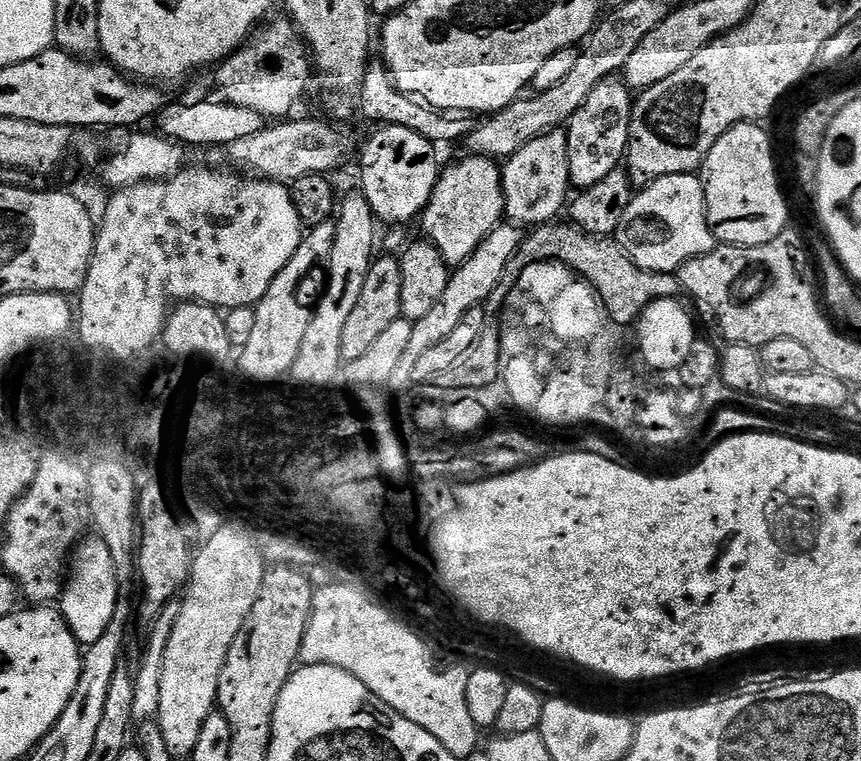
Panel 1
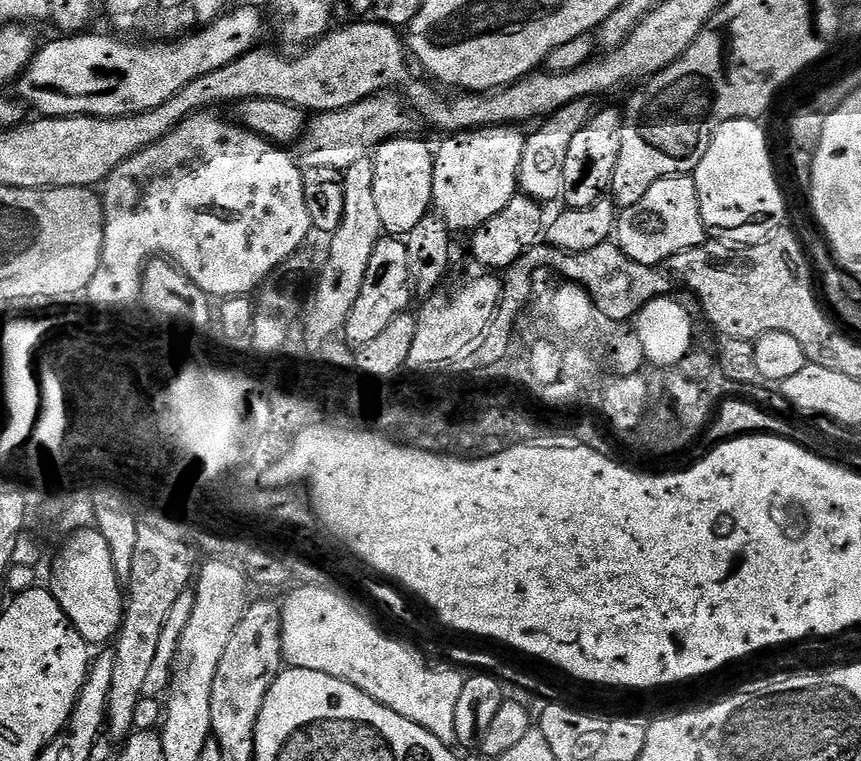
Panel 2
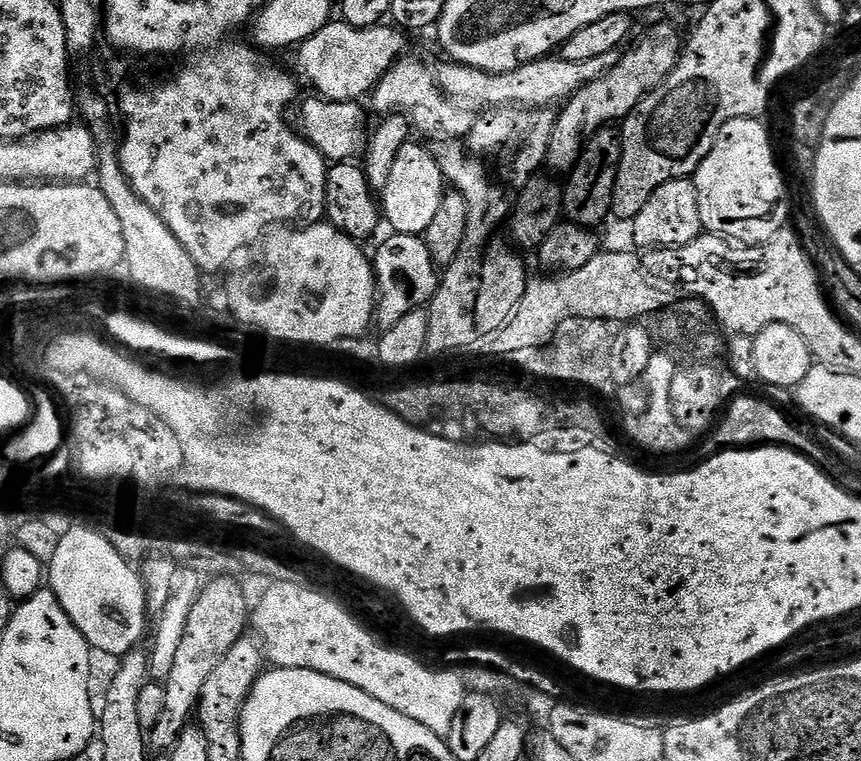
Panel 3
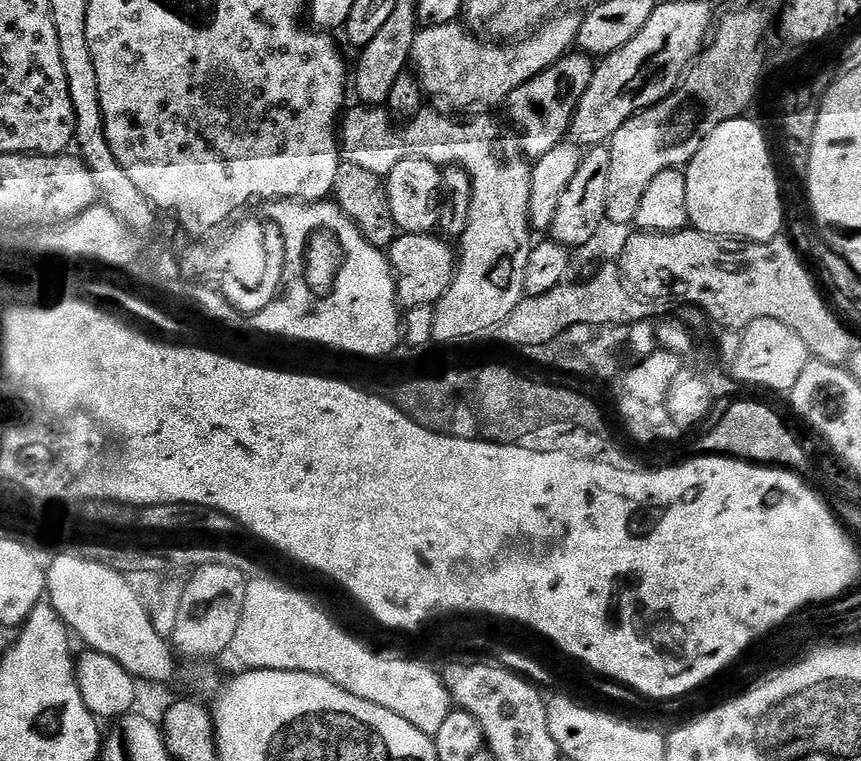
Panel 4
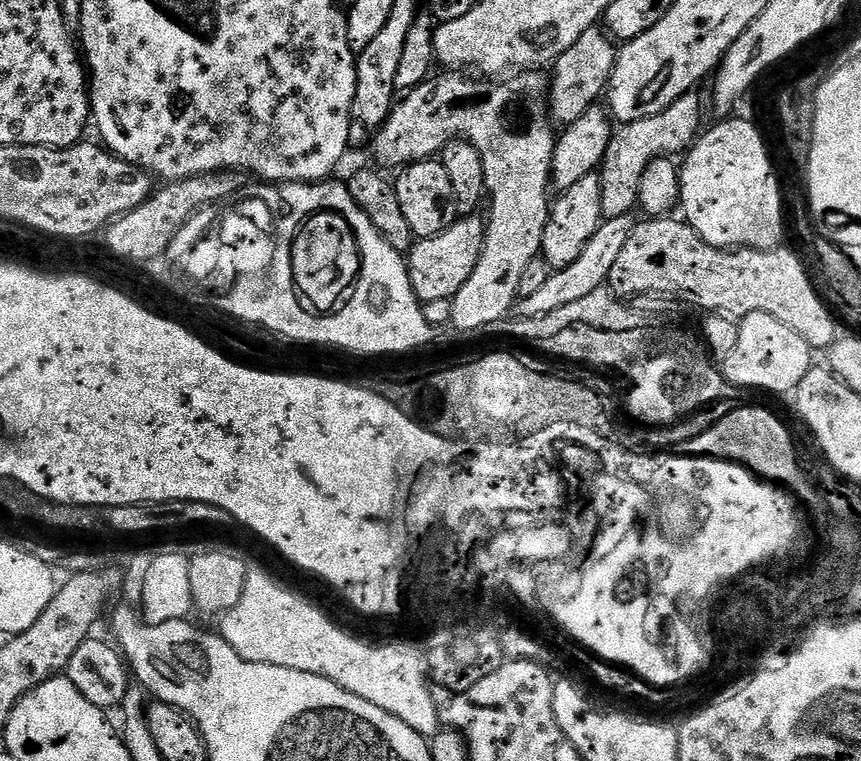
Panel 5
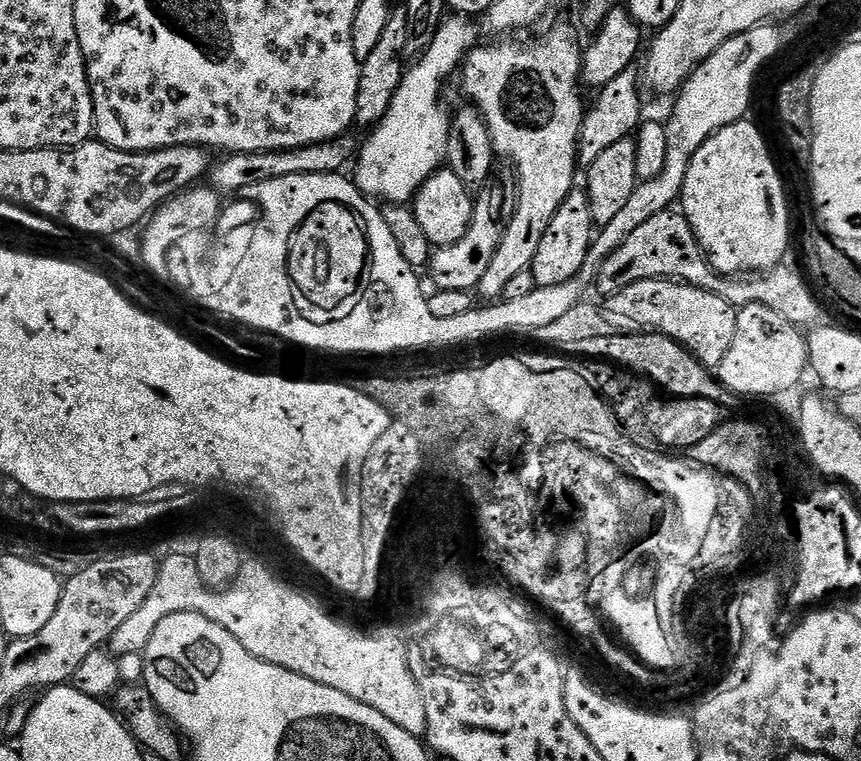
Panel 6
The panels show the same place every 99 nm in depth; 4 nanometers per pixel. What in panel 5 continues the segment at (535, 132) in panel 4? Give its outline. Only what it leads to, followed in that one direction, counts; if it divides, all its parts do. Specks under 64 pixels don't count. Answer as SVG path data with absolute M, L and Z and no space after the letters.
M597 26L586 30L566 54L562 54L554 62L556 77L550 80L550 115L557 125L567 126L578 122L586 110L590 110L597 103L596 100L605 95L608 79L616 65L618 48L613 37L609 36L603 27Z

